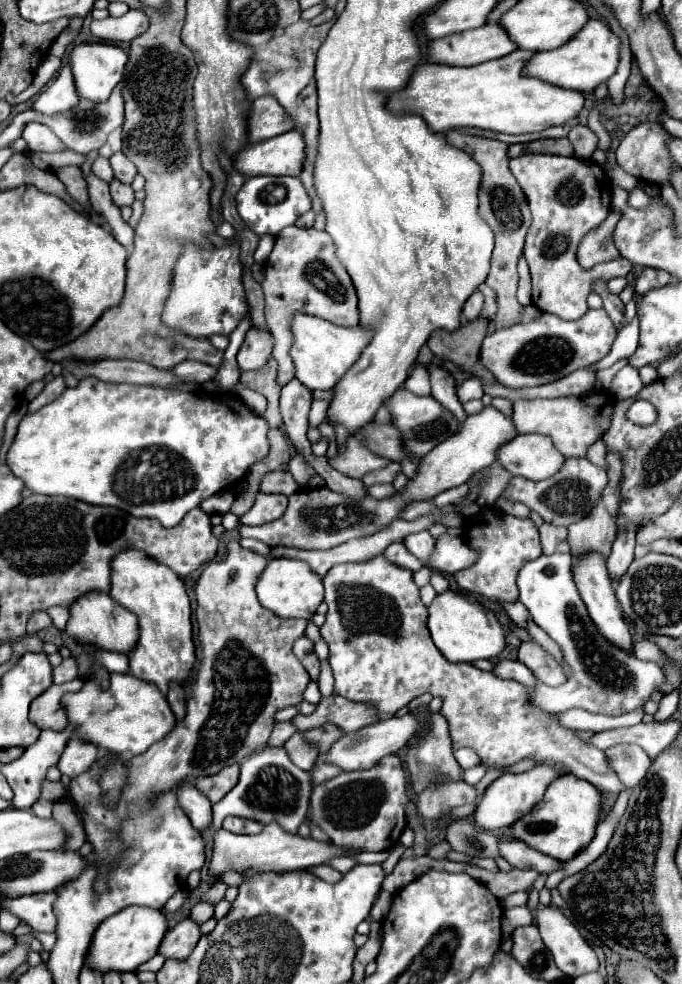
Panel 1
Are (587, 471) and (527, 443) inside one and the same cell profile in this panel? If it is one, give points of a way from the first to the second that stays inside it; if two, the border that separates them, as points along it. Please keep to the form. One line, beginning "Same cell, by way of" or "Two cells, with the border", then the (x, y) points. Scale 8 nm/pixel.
Two cells, with the border (512, 476), (520, 476), (532, 481), (551, 478), (551, 476), (554, 476), (563, 468), (567, 458)

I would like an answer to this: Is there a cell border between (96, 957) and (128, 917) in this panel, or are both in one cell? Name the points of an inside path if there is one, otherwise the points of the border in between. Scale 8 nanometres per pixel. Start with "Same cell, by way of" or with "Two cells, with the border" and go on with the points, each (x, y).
Same cell, by way of (113, 939)

